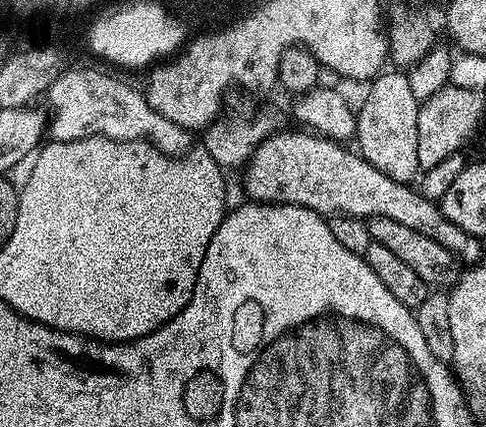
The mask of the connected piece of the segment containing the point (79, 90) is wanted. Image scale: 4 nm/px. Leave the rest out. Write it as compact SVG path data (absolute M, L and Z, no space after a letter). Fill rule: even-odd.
M71 68L61 72L59 78L49 86L46 93L49 108L47 111L50 113L47 131L53 141L70 142L91 136L101 136L111 140L146 140L166 156L183 156L189 151L189 129L170 122L170 118L162 118L162 114L152 109L147 95L141 89L139 92L134 85L127 84L126 81L119 80L108 72L99 72L96 68Z

